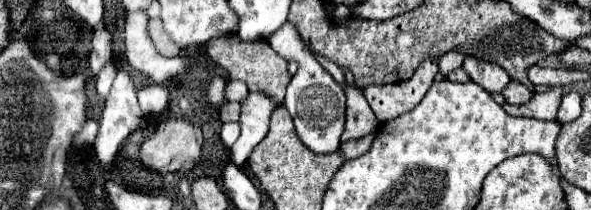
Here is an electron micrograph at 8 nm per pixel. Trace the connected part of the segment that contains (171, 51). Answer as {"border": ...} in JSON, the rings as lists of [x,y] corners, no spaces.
{"border":[[[149,19],[147,29],[149,29],[149,37],[151,37],[157,53],[161,53],[163,57],[175,57],[177,55],[177,45],[163,31],[161,19]]]}

